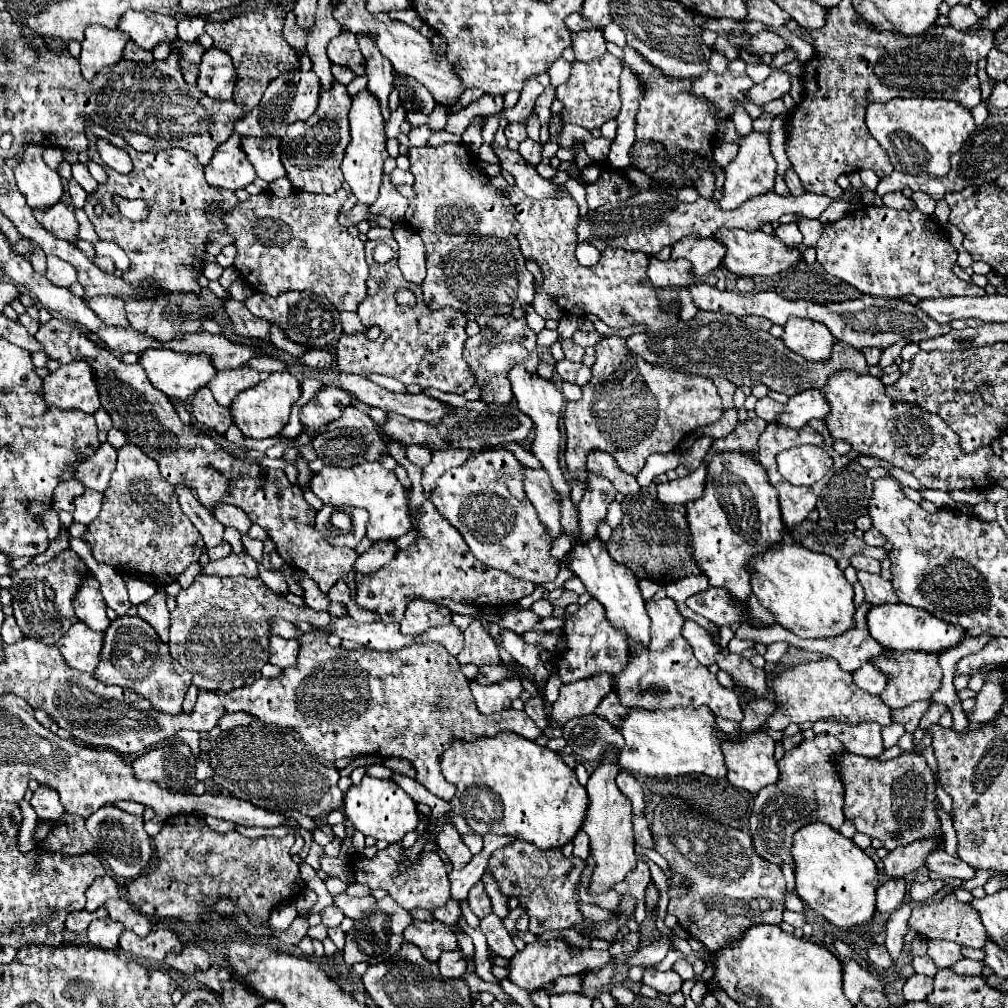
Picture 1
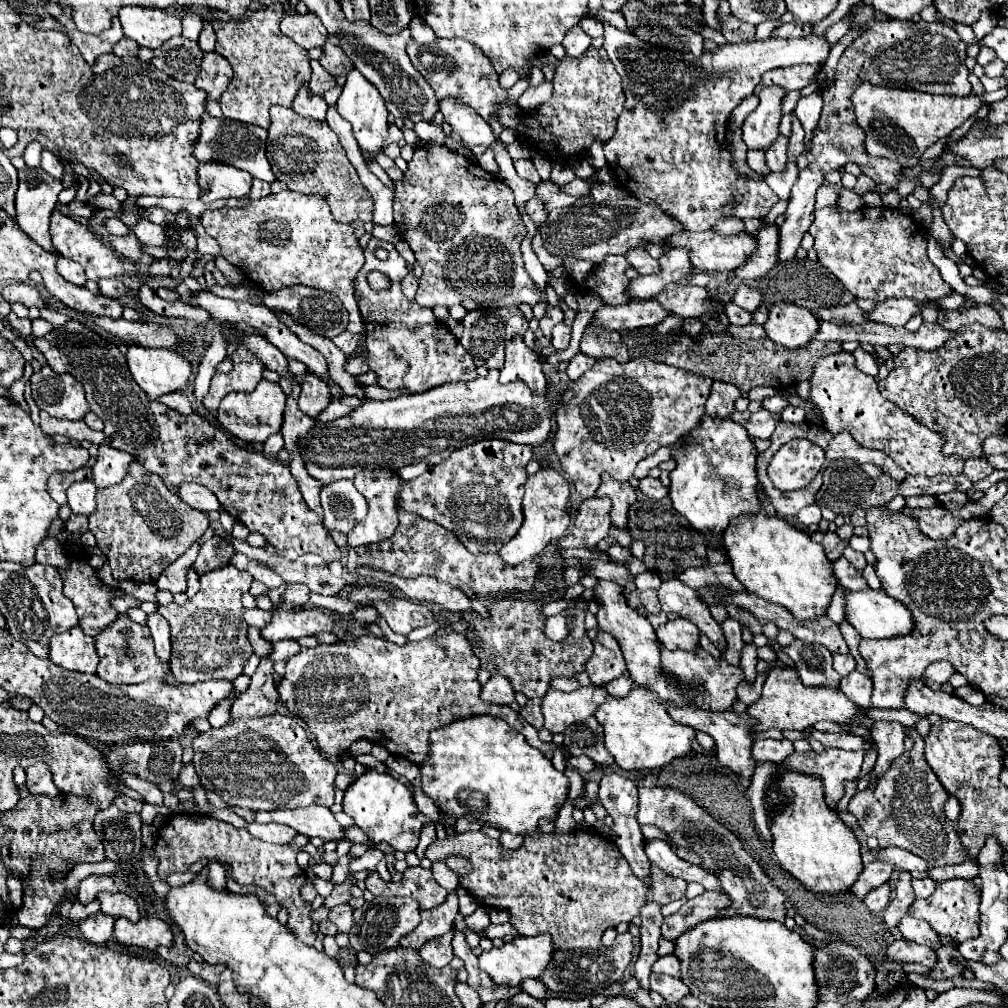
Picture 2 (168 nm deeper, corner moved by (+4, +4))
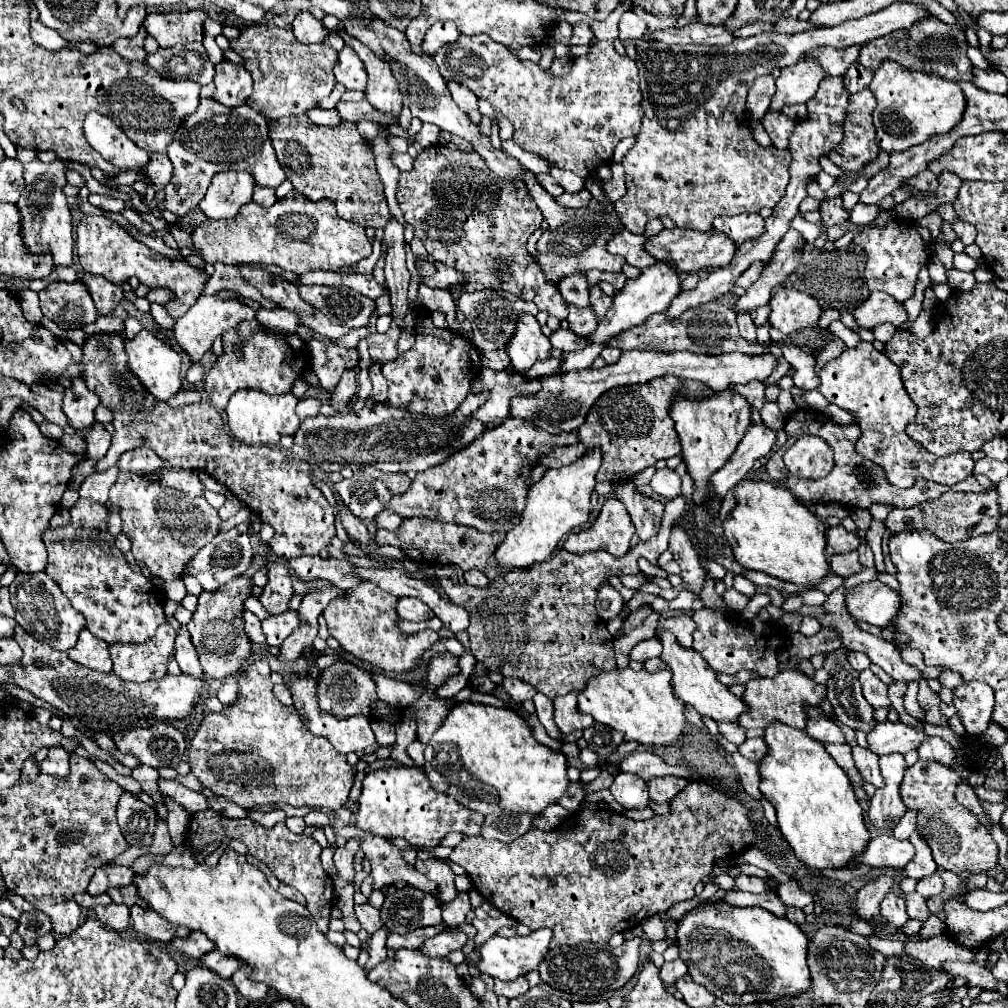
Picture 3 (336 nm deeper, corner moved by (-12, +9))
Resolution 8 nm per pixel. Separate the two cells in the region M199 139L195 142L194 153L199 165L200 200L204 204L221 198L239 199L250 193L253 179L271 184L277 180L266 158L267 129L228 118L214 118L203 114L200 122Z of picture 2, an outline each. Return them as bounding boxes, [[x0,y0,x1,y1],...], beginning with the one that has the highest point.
[[193,113,277,184],[197,162,252,204]]

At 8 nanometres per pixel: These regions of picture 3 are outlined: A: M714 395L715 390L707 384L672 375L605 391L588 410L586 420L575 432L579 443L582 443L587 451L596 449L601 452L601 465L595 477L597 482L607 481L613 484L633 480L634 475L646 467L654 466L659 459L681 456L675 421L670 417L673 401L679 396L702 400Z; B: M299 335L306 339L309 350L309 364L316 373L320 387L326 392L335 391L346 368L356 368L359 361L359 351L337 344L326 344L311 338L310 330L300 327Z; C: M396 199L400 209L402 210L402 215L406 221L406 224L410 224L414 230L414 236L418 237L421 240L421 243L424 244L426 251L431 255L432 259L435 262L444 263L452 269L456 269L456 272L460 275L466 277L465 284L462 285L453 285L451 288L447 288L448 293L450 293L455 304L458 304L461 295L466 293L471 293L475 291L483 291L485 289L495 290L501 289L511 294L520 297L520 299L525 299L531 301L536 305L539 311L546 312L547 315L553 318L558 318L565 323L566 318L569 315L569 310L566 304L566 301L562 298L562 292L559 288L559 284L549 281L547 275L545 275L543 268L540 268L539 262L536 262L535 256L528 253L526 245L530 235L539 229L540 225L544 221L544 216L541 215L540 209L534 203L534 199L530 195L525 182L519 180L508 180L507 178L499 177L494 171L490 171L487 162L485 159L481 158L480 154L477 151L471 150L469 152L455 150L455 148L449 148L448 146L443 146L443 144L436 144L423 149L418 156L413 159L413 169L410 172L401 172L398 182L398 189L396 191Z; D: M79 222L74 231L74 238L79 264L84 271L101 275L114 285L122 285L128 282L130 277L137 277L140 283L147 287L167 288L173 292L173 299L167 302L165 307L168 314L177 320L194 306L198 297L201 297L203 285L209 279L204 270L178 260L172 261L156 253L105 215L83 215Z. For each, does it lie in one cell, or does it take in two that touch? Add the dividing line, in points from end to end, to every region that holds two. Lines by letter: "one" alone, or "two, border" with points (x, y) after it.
A: one
B: one
C: one
D: one

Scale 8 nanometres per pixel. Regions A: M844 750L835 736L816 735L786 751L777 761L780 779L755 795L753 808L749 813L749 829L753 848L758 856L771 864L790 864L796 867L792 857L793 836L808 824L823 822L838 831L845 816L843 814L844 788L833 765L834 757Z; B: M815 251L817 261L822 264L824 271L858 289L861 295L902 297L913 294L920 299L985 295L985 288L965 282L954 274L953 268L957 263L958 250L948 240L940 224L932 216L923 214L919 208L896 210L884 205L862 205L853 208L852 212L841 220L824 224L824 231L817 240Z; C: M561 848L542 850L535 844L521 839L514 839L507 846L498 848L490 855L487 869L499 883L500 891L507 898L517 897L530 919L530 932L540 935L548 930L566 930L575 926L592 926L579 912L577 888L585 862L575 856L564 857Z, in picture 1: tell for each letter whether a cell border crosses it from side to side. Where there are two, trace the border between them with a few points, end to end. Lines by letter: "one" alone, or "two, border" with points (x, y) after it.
A: one
B: one
C: one

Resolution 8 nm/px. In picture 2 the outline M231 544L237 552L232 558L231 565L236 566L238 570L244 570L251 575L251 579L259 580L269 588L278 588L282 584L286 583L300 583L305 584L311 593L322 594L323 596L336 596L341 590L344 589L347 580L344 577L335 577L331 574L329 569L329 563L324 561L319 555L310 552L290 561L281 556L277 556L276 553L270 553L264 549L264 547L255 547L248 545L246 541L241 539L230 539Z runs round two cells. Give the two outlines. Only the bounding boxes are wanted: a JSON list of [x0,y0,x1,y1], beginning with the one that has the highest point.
[[230,538,347,596],[231,553,285,588]]

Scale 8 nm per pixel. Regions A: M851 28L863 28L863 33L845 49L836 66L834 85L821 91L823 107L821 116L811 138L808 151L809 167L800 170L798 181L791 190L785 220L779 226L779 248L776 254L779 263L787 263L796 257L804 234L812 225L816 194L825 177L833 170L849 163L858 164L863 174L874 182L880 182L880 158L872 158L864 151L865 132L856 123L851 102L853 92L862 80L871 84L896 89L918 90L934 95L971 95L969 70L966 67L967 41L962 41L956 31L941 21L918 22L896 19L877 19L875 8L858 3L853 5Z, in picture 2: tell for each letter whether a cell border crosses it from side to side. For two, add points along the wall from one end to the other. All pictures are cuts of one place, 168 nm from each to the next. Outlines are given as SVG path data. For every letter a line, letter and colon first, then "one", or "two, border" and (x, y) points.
A: one

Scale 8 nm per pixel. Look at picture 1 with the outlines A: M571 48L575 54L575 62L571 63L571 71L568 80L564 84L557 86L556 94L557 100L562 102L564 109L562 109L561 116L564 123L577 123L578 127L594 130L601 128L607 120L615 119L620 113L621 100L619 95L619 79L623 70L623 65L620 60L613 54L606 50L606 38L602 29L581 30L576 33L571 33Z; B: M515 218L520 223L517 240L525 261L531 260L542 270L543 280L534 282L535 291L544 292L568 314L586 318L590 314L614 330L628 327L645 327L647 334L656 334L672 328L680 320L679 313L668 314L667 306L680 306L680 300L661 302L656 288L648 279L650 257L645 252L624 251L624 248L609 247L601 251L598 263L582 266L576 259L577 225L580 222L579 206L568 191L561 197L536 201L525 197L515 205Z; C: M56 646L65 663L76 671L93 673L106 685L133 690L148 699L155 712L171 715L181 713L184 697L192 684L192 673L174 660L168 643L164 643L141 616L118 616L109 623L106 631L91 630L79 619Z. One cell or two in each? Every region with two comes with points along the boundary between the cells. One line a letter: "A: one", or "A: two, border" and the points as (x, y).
A: two, border (607, 53), (589, 61), (576, 61)
B: one
C: two, border (105, 631), (99, 653), (99, 661), (95, 665), (93, 673)

